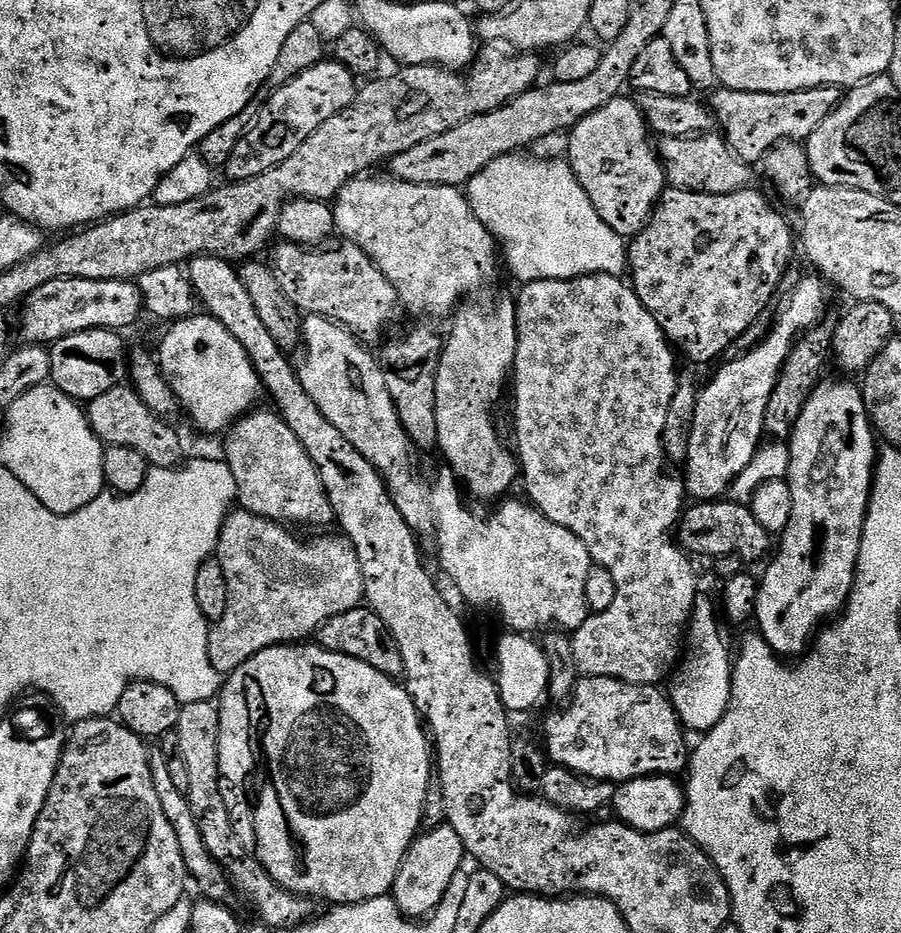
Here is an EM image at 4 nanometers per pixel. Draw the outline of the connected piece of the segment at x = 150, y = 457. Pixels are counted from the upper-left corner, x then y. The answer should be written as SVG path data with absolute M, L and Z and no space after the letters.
M117 386L106 390L98 398L87 401L86 413L93 433L108 448L125 448L142 454L142 458L152 468L175 468L181 463L184 448L180 436L163 419L151 411L135 395L131 387Z

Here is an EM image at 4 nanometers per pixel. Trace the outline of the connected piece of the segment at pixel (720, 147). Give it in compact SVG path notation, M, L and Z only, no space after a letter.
M701 134L659 141L658 157L664 167L664 179L669 189L722 196L745 191L751 185L748 183L752 180L753 169L740 163L719 135L712 135Z

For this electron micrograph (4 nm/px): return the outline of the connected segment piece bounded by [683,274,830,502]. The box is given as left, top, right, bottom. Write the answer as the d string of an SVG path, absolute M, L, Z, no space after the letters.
M811 274L812 276L805 275L800 281L800 285L793 289L790 295L787 297L788 305L781 310L780 313L774 316L774 323L768 331L768 336L765 337L763 341L756 348L750 349L749 352L743 353L736 360L727 362L723 365L724 368L720 368L716 372L716 377L709 382L708 385L703 385L702 391L696 397L696 413L694 414L694 422L692 423L692 433L688 439L688 447L686 449L686 463L683 465L684 468L684 480L688 483L688 492L693 497L691 498L696 502L716 502L721 499L729 491L729 485L732 481L736 480L740 474L749 466L751 459L754 458L756 451L761 447L762 441L760 441L760 436L765 435L764 431L764 415L766 414L766 402L770 402L770 394L774 392L774 386L776 385L776 380L780 377L780 371L784 369L784 363L786 358L792 352L792 348L796 345L796 341L799 337L803 336L804 333L813 331L817 327L818 321L824 310L828 306L828 291L830 291L829 285L825 283L819 275Z

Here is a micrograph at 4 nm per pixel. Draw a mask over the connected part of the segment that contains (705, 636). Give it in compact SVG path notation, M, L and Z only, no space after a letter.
M704 594L697 595L686 629L686 651L671 673L672 685L666 692L667 699L672 701L677 720L689 733L707 734L711 728L718 726L730 702L734 660L731 655L728 657L728 648L720 641L719 623L721 621L718 619L718 608L713 597L711 600Z

